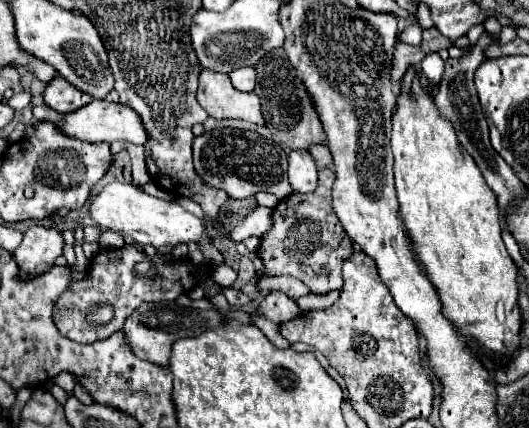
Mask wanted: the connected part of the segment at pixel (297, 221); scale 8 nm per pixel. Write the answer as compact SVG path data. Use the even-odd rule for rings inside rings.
M328 168L320 170L320 184L314 192L310 194L290 194L288 198L284 198L274 210L272 210L272 226L270 230L260 238L260 248L258 248L258 256L262 258L264 266L266 266L266 276L294 276L298 280L302 280L314 294L326 294L332 290L340 290L342 288L342 264L354 254L354 246L350 236L346 236L346 230L342 228L338 216L332 210L332 184L334 184L336 174ZM338 256L338 270L330 270L332 268L332 258Z

